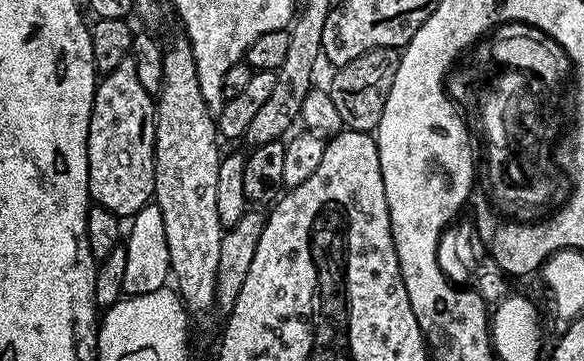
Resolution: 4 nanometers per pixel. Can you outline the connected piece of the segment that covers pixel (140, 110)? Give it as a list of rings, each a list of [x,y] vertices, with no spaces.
[[[133,57],[121,60],[121,64],[113,68],[113,72],[104,74],[98,79],[87,133],[90,201],[101,208],[109,208],[109,212],[118,214],[123,220],[130,219],[155,197],[156,109],[156,99],[140,83]]]

